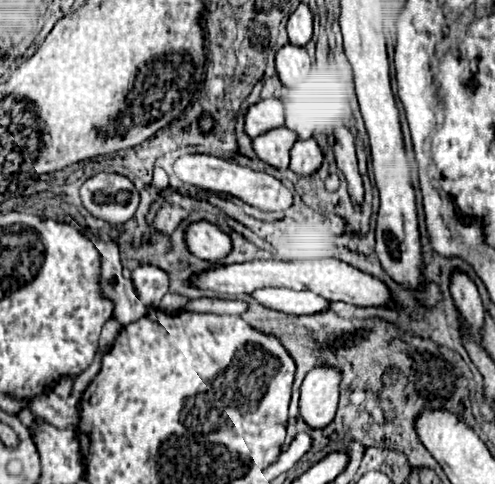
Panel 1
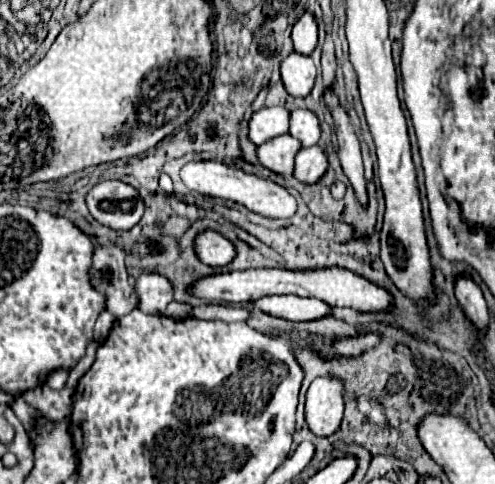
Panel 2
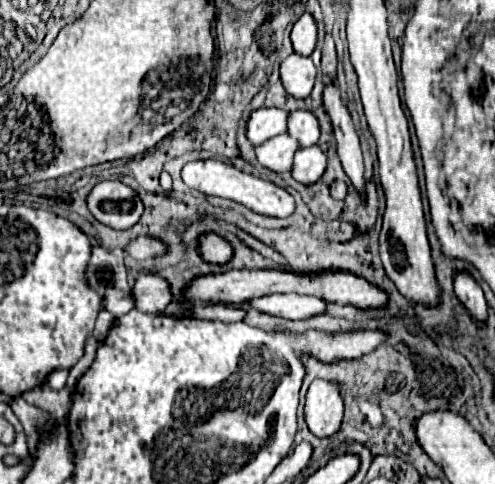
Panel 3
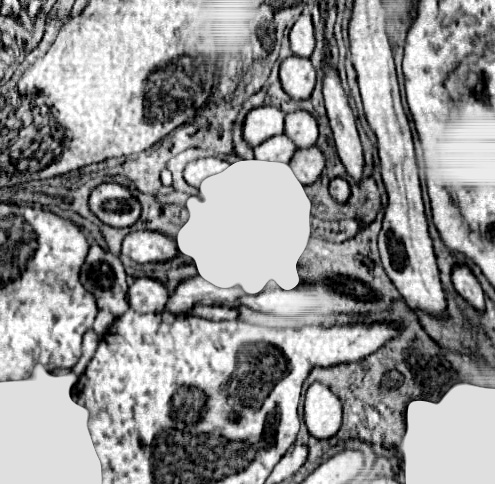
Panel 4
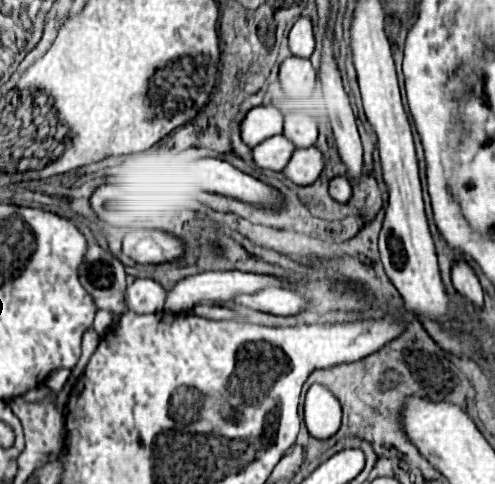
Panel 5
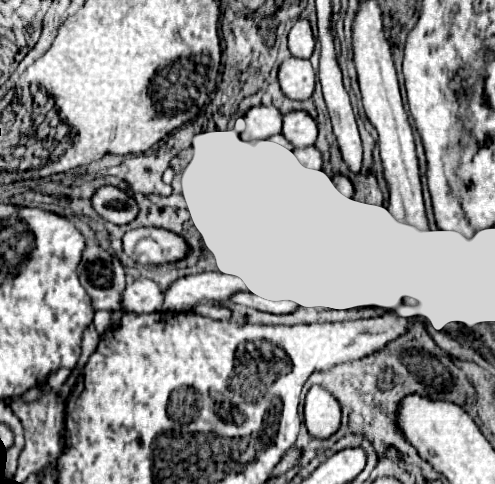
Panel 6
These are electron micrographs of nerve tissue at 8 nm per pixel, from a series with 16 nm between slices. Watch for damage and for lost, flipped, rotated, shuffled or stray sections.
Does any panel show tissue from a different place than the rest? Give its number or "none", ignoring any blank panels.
none

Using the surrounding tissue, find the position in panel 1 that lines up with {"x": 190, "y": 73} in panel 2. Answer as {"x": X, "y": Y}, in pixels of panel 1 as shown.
{"x": 184, "y": 65}

